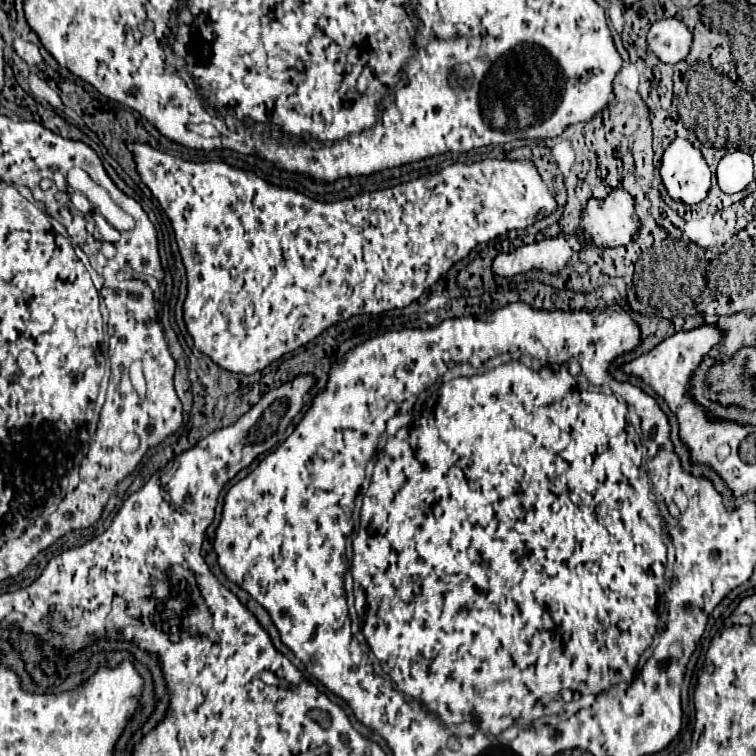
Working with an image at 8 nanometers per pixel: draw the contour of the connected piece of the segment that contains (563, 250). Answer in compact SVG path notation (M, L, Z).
M558 234L542 242L518 246L508 254L498 252L496 258L492 260L492 272L504 278L526 274L536 268L548 274L560 274L572 256L574 250L570 246L568 236Z

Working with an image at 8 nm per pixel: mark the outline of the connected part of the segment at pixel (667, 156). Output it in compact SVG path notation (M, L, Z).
M676 138L664 150L660 174L668 194L684 204L698 204L710 190L710 168L702 152L684 138Z

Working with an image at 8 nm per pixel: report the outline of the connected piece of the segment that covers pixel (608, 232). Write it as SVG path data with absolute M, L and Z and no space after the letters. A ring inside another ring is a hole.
M614 190L606 198L590 198L584 206L580 216L580 232L574 234L580 246L594 246L594 248L618 248L626 246L642 228L634 212L634 198L626 190Z

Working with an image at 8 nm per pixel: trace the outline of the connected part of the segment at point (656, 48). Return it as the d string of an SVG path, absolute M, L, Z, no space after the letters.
M664 18L652 24L648 32L648 48L666 64L684 60L692 46L692 32L678 18Z

